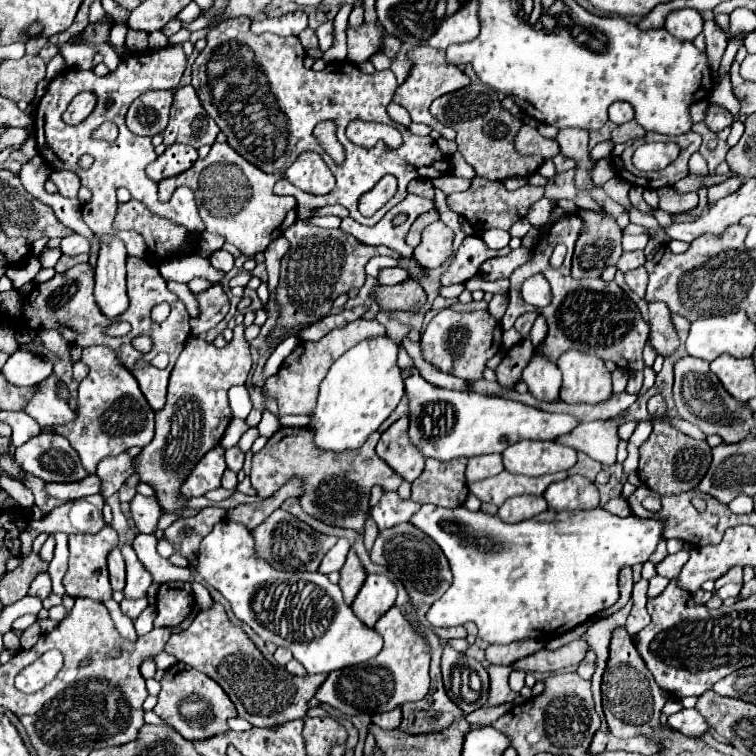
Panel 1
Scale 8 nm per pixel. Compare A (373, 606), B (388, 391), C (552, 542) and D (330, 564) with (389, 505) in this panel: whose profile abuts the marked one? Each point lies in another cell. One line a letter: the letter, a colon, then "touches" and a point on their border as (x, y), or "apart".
A: apart
B: apart
C: touches (415, 512)
D: apart

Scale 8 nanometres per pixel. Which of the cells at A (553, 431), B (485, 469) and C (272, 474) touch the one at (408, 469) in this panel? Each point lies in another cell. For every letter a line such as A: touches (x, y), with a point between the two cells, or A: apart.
A: touches (410, 438)
B: apart
C: touches (385, 461)

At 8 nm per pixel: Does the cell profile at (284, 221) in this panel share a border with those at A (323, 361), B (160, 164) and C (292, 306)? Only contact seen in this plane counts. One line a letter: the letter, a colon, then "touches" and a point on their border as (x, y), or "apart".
A: apart
B: touches (179, 173)
C: touches (288, 227)

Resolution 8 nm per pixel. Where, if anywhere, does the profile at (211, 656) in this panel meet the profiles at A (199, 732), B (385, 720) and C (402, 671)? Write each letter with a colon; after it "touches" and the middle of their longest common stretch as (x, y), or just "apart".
A: touches (216, 683)
B: apart
C: touches (321, 685)

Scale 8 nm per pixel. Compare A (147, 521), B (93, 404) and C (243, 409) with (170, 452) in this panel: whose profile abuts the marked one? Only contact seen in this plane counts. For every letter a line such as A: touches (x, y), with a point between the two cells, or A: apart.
A: touches (159, 503)
B: touches (153, 431)
C: touches (227, 397)

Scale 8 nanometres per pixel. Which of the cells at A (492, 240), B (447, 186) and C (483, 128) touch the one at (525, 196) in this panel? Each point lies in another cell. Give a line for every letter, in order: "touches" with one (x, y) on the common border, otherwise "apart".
A: touches (493, 228)
B: touches (460, 191)
C: touches (489, 179)

